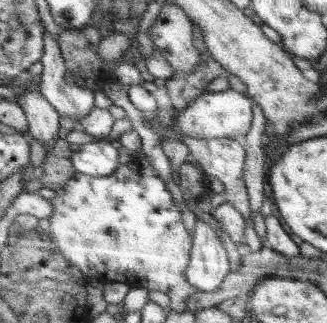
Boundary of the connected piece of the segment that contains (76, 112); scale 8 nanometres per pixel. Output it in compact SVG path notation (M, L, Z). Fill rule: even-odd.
M46 28L44 32L46 50L42 57L44 63L42 92L56 107L61 117L69 117L81 125L96 108L96 91L65 80L65 75L70 69L66 64L60 40L55 39Z

